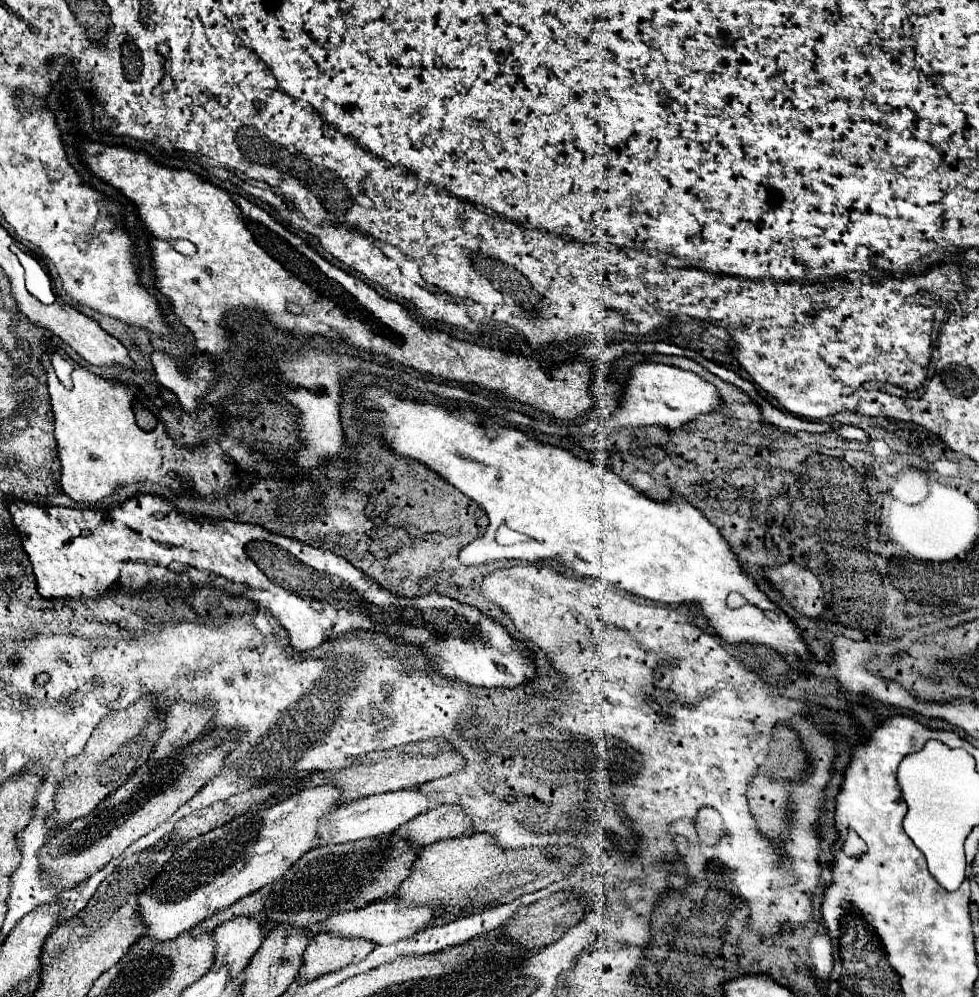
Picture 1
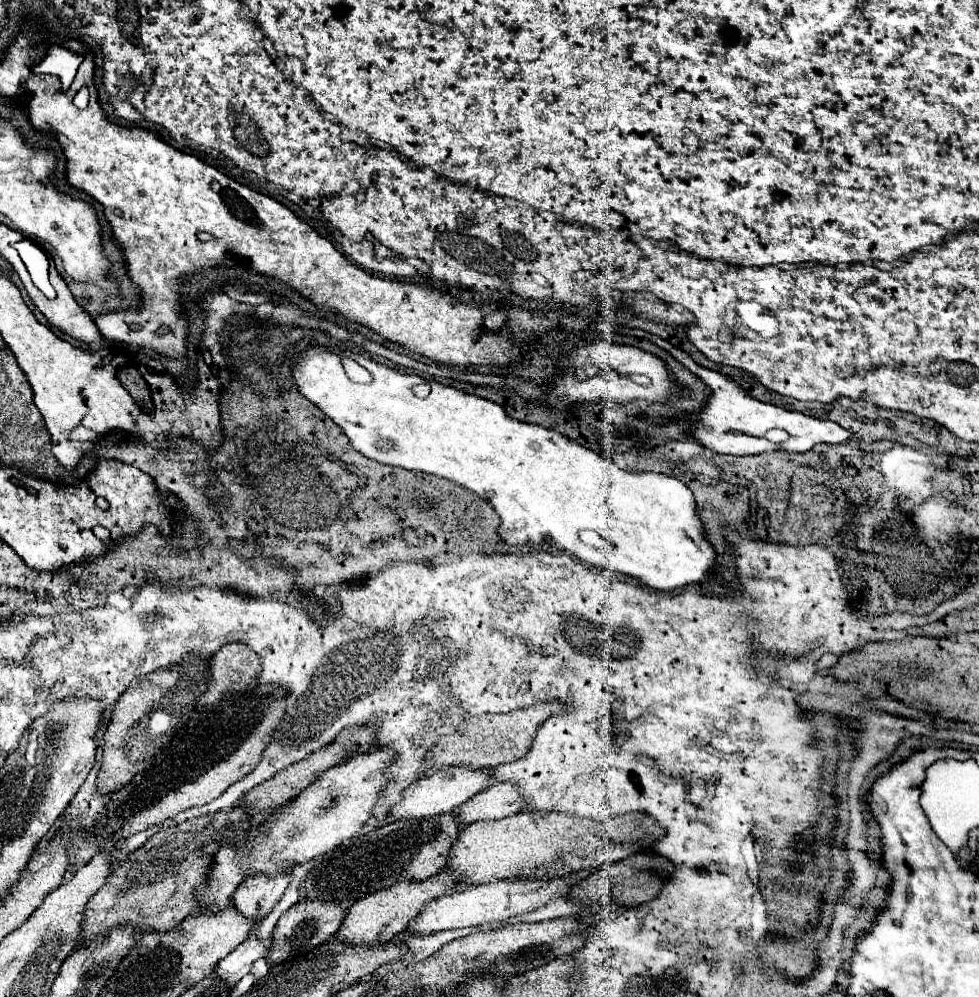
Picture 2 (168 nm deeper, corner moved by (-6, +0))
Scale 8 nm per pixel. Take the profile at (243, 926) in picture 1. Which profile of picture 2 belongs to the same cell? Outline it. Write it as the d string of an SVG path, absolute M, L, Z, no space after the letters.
M281 873L275 877L253 875L249 883L243 883L243 887L235 891L233 905L241 915L251 919L253 923L261 923L285 893L289 881L291 873Z

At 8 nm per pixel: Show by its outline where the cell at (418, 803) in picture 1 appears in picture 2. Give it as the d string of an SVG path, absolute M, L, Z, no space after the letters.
M445 767L439 771L433 771L429 775L419 777L415 783L411 783L403 791L403 799L391 807L391 813L387 813L385 819L391 817L391 821L403 821L403 819L427 819L431 815L441 815L453 811L459 803L465 803L471 799L471 795L477 795L479 791L493 785L495 779L481 769L471 767Z

